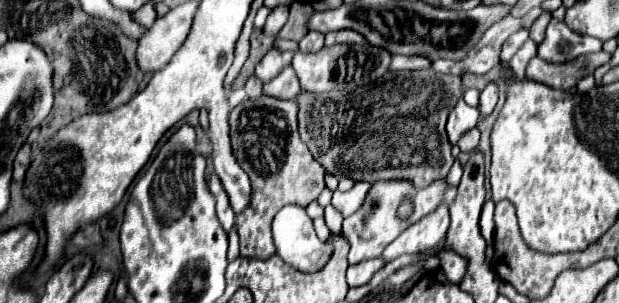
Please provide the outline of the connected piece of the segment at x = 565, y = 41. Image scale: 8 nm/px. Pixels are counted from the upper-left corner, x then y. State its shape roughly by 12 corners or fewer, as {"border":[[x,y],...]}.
{"border":[[551,18],[537,56],[559,64],[599,50],[597,38],[575,34]]}

